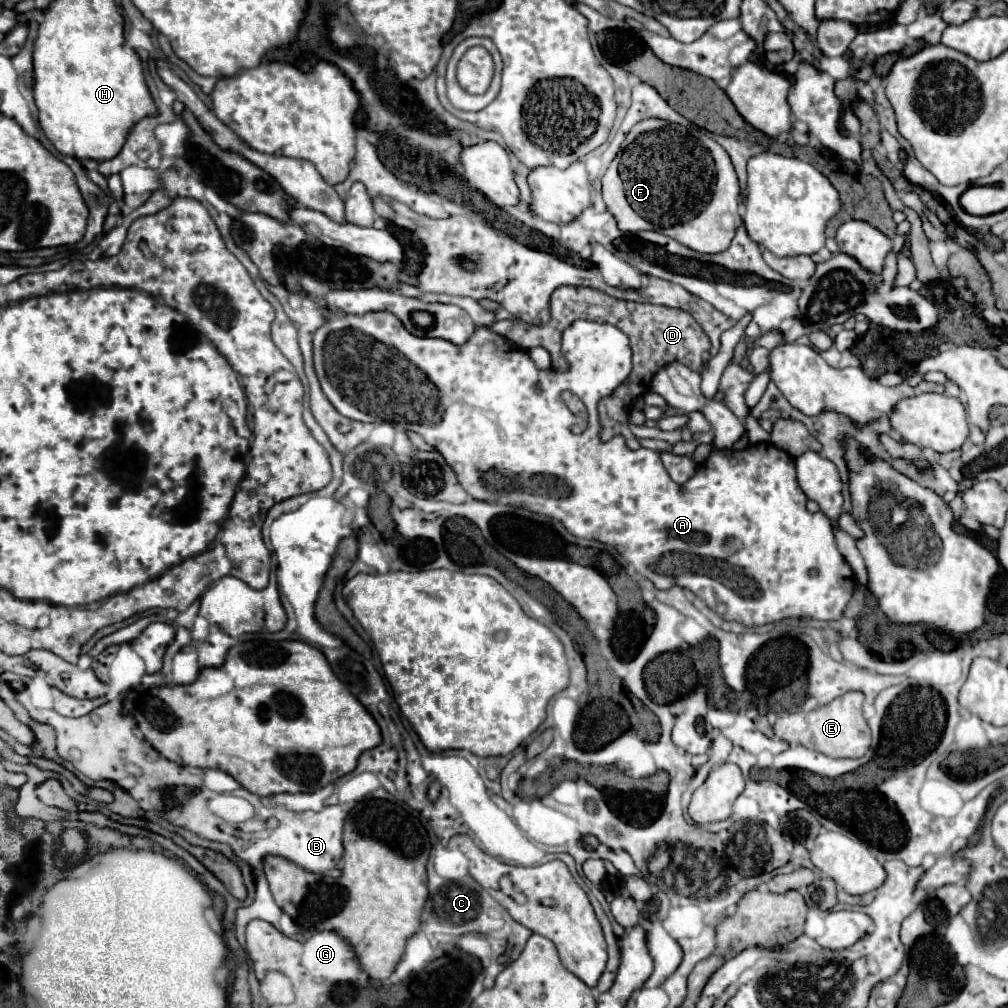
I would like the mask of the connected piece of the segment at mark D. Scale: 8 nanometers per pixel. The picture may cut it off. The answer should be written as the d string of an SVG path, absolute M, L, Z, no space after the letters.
M560 286L554 290L552 300L550 300L550 322L532 326L522 320L500 320L494 322L490 328L496 334L502 334L508 342L522 350L530 350L534 346L542 346L550 352L552 356L552 366L556 370L568 370L568 362L560 354L560 340L562 332L576 320L594 320L594 322L606 322L616 328L620 328L628 338L630 346L634 352L634 368L624 384L620 384L608 398L600 400L598 410L600 410L600 422L602 422L602 432L600 438L602 442L622 434L626 438L626 446L630 450L638 450L640 442L638 438L630 432L628 428L628 412L638 396L644 396L650 390L650 382L658 370L668 366L670 362L680 362L692 370L702 370L704 366L704 356L710 350L710 340L706 332L700 328L700 324L692 318L692 314L678 310L678 308L668 308L668 306L656 306L648 302L626 302L626 300L616 300L600 290L586 288L586 286Z

